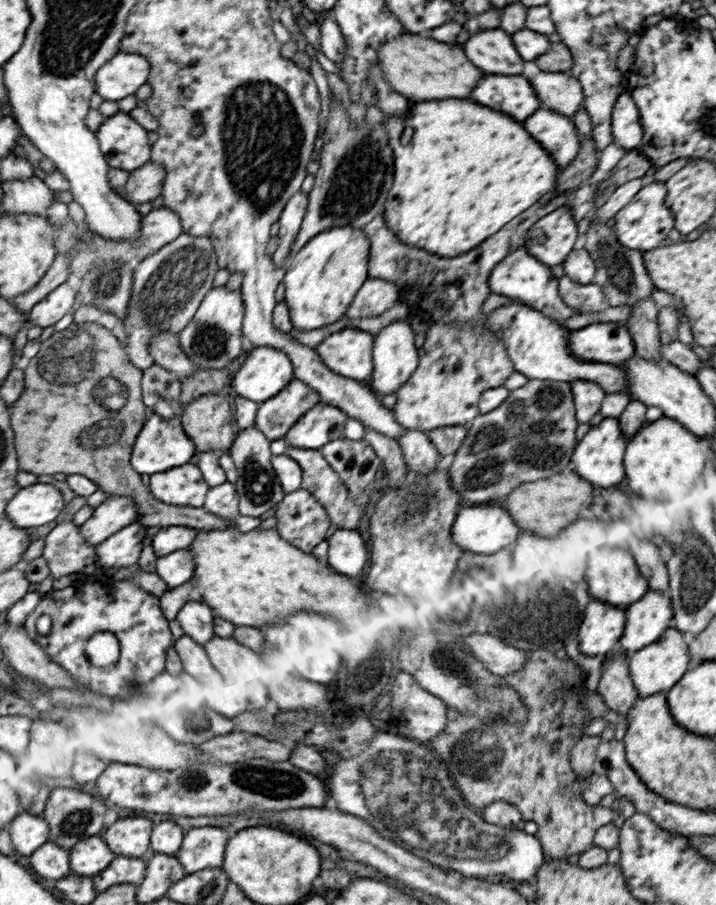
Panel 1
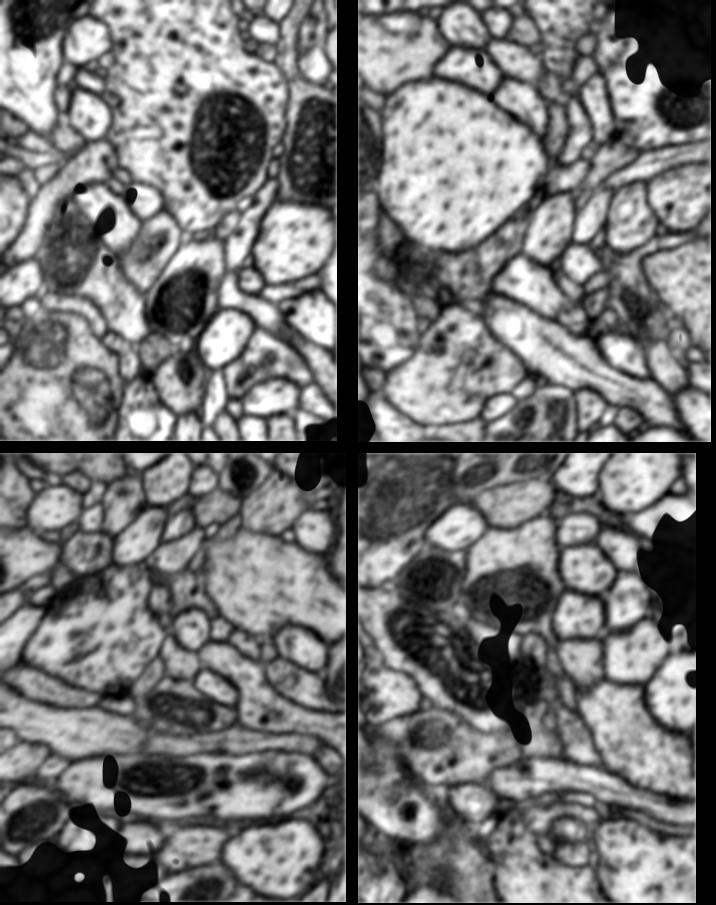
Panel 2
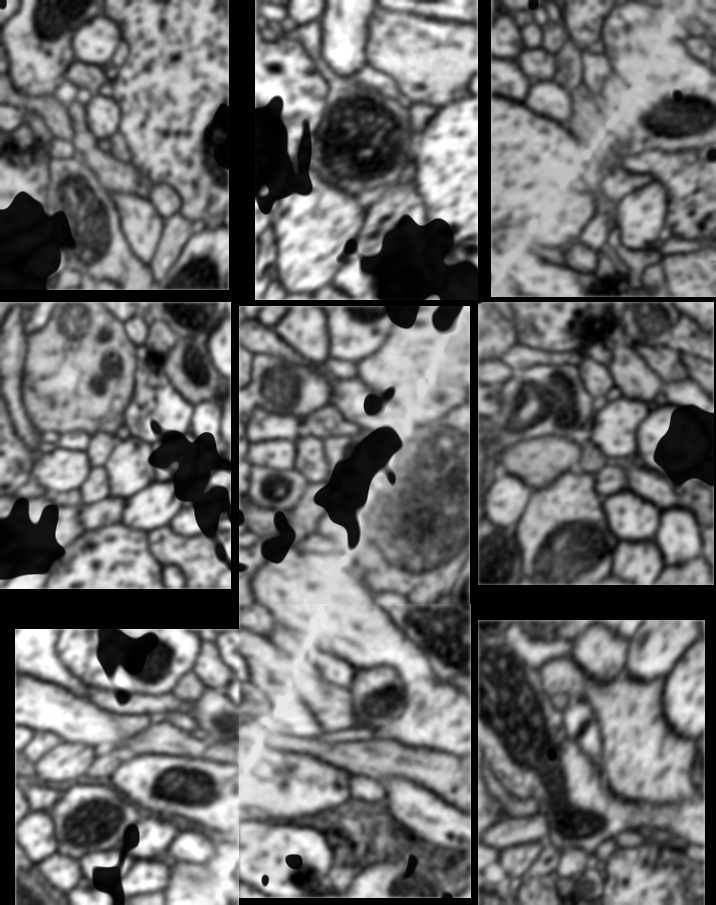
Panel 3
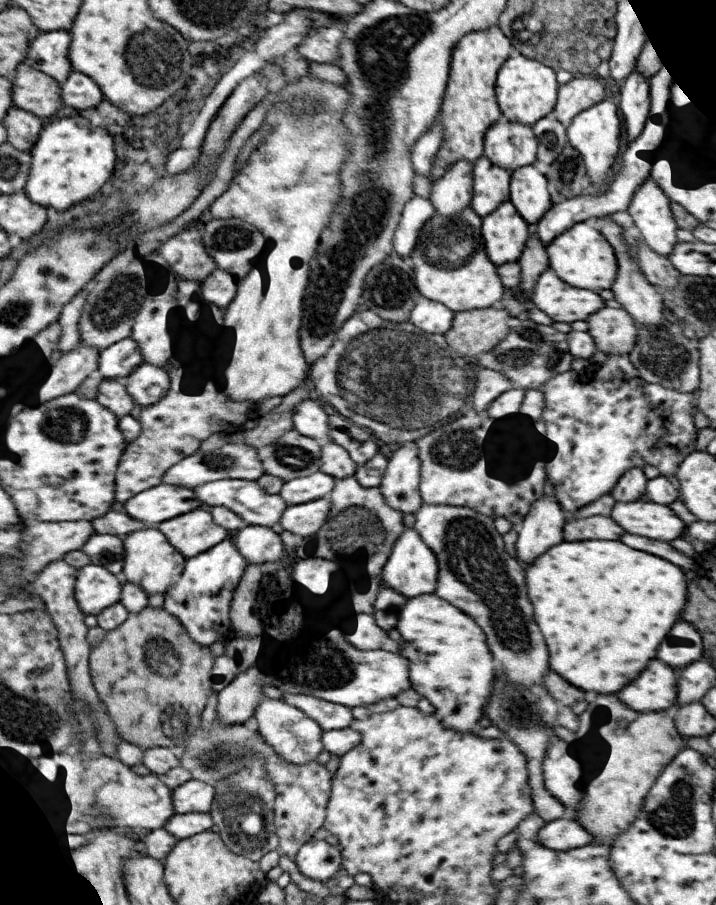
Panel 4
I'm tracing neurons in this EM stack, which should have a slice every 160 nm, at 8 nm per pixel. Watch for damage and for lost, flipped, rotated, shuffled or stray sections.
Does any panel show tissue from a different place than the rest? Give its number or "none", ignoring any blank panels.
none

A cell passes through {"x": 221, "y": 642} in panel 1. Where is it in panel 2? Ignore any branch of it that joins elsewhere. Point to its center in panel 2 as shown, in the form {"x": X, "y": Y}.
{"x": 262, "y": 709}

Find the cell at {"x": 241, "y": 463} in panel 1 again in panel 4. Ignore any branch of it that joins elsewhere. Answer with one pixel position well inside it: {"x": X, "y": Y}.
{"x": 291, "y": 456}

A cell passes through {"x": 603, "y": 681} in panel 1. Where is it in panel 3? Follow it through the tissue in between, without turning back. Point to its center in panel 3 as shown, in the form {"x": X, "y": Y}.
{"x": 597, "y": 653}

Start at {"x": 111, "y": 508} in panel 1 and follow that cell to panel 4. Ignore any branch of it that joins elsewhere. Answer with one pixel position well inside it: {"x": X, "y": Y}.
{"x": 149, "y": 561}

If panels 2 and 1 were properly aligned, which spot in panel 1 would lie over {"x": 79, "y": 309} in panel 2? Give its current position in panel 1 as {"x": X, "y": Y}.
{"x": 109, "y": 329}

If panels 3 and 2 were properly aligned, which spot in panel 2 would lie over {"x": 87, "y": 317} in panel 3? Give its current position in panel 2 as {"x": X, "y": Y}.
{"x": 62, "y": 342}

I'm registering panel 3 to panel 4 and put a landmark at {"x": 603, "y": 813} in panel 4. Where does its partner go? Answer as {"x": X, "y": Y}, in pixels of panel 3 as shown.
{"x": 353, "y": 15}

